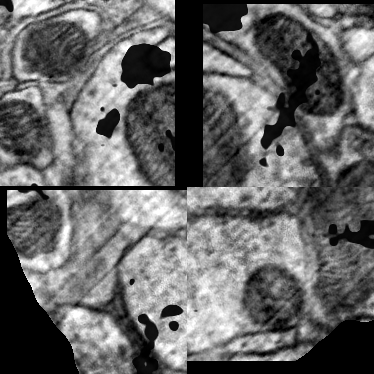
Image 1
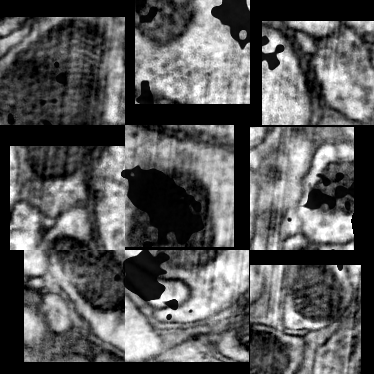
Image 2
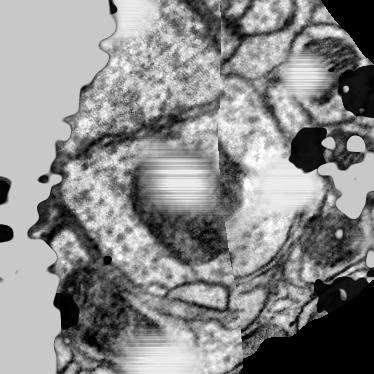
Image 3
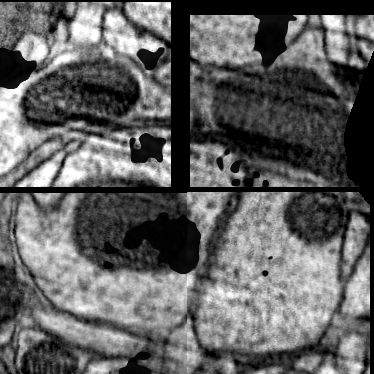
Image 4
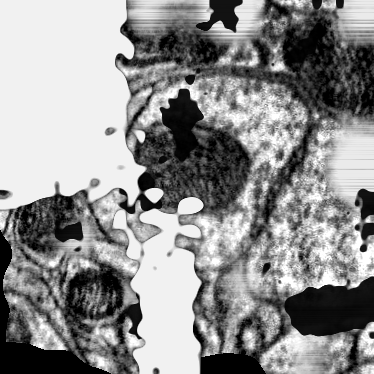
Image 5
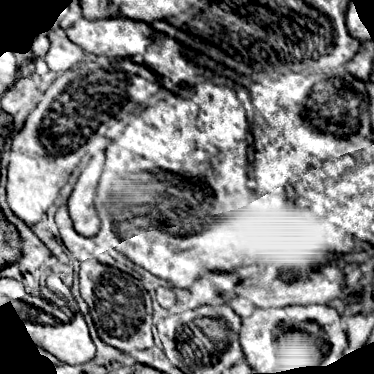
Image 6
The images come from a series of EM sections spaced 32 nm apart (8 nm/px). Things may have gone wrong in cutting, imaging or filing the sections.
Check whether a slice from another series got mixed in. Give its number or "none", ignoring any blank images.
none

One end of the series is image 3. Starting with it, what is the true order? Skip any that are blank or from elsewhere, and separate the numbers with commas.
3, 4, 5, 1, 2, 6

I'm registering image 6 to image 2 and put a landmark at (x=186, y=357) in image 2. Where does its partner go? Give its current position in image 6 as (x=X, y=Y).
(x=30, y=254)

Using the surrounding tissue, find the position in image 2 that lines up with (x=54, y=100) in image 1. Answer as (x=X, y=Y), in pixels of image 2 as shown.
(x=274, y=310)

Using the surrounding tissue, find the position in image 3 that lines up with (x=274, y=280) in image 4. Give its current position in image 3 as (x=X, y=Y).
(x=140, y=61)

